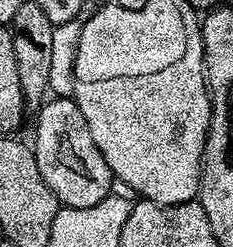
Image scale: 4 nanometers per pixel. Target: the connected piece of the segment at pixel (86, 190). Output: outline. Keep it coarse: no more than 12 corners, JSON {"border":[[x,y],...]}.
{"border":[[70,97],[36,112],[32,150],[63,207],[111,194],[108,161]]}

